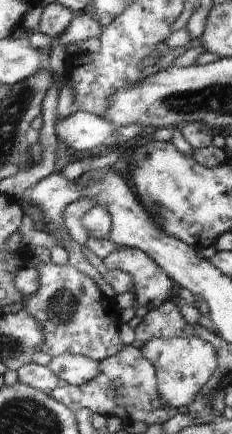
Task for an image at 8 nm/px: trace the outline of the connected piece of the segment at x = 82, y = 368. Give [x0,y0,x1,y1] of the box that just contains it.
[48,353,99,385]

